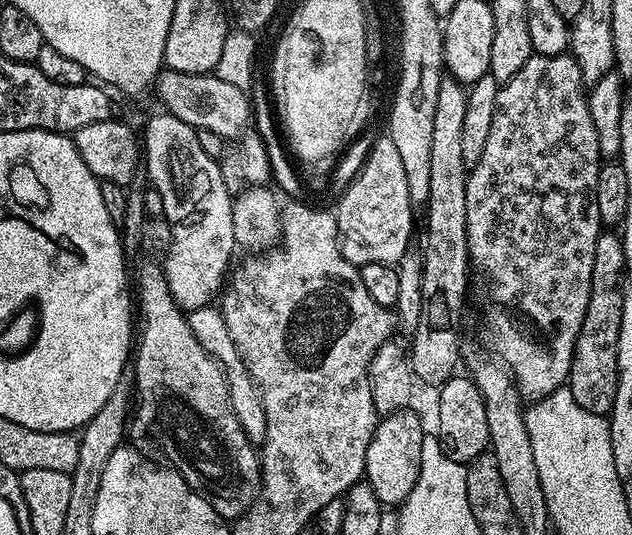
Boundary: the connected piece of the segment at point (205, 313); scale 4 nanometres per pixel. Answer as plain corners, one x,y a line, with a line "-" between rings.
218,307
193,308
186,313
189,330
193,330
193,338
201,342
201,346
223,367
225,382
229,386
229,402
233,406
233,414
237,414
237,422
251,440
251,443
262,445
267,423
265,422
265,406
263,394
253,382
241,354
237,354
237,346
233,346
233,338
229,335
229,326
225,326
225,318

